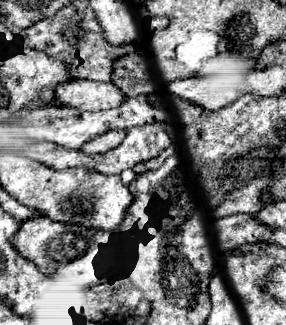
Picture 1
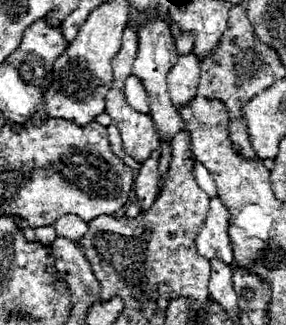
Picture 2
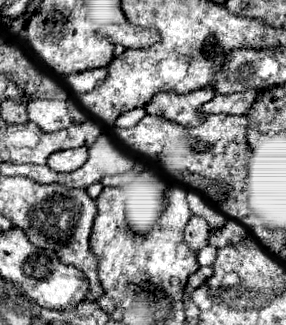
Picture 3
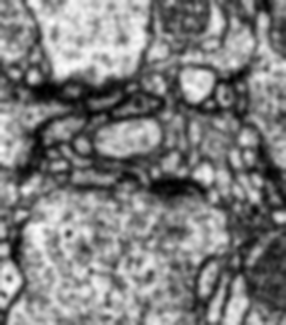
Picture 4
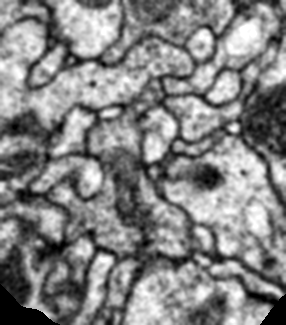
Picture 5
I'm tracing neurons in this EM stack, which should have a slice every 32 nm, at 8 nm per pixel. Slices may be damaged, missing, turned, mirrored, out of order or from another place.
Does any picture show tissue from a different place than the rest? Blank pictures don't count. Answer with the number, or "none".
4

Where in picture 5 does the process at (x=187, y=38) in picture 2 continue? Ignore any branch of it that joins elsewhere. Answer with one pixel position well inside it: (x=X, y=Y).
(x=157, y=0)

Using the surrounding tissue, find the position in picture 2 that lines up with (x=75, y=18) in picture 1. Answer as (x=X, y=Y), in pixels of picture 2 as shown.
(x=261, y=64)

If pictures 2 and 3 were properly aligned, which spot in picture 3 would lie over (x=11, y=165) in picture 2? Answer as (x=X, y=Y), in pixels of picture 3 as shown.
(x=131, y=294)

